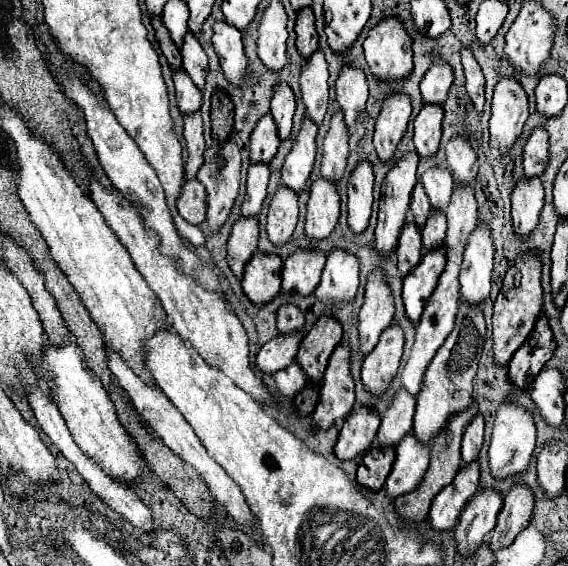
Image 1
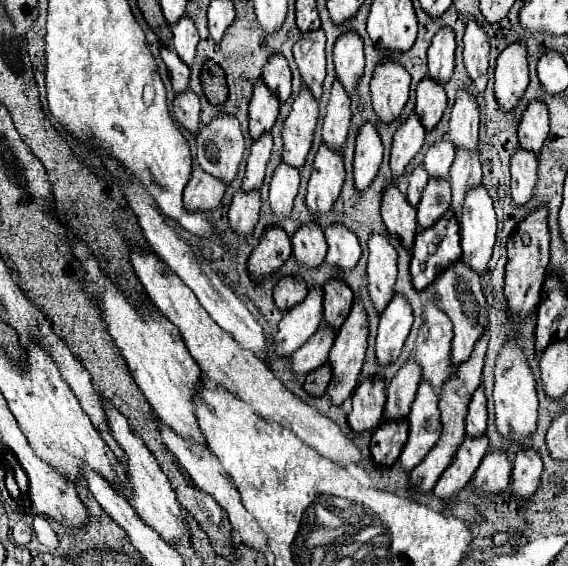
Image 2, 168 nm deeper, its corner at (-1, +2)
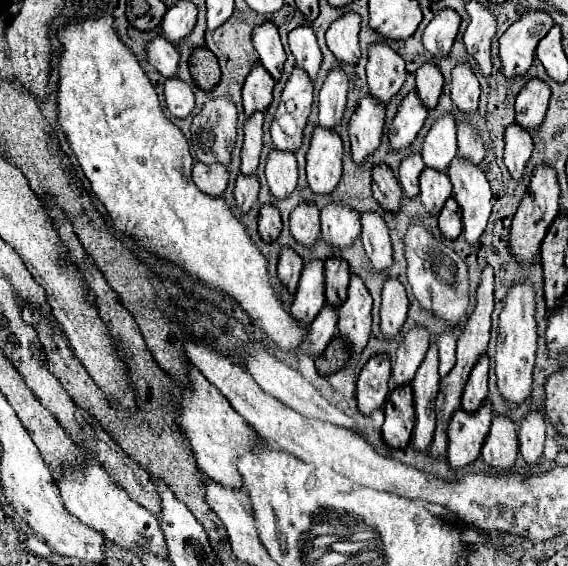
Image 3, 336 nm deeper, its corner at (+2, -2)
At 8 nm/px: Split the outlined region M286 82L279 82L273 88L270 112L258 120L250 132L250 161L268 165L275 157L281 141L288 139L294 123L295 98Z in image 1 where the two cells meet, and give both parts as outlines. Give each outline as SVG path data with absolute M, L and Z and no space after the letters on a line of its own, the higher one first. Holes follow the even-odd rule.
M279 82L273 88L273 97L270 99L270 113L278 126L279 139L288 139L294 123L295 98L293 90L286 82Z
M267 112L258 120L250 132L250 161L251 163L264 162L268 165L275 157L281 140L279 139L278 126L273 115Z

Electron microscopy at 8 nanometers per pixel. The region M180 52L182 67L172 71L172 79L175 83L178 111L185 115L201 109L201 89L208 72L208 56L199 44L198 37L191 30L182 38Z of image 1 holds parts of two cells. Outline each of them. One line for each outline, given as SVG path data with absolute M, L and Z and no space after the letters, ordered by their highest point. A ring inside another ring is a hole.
M188 30L182 38L180 52L185 73L189 75L197 88L202 89L208 72L208 56L199 44L198 37L191 30Z
M183 67L172 72L178 111L182 115L200 111L202 104L201 89L195 86Z

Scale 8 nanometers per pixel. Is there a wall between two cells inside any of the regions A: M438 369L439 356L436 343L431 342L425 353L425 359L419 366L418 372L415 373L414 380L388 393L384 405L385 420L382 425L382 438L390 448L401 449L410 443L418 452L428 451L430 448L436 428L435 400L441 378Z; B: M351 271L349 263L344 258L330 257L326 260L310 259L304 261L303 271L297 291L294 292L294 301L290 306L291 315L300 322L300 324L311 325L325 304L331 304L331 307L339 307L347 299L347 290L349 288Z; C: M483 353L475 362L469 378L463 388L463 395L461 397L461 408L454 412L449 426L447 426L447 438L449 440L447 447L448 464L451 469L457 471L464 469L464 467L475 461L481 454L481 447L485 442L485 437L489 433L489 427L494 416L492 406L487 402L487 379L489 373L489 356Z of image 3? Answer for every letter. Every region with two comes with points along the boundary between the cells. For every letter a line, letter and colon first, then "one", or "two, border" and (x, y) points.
A: two, border (410, 384), (415, 417), (411, 432), (411, 442)
B: two, border (324, 260), (324, 295), (328, 302)
C: two, border (485, 398), (481, 405), (472, 413), (461, 408)

